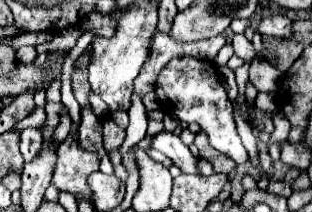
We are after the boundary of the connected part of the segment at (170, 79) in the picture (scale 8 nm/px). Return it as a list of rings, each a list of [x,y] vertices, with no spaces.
[[[181,57],[173,59],[163,67],[157,79],[157,97],[161,103],[161,109],[167,115],[175,115],[179,121],[185,123],[197,123],[203,133],[207,133],[209,143],[221,151],[223,155],[231,157],[235,163],[247,161],[247,151],[237,135],[235,119],[233,119],[233,103],[227,97],[227,91],[223,89],[223,83],[219,79],[217,67],[209,61],[199,61],[193,57]]]

